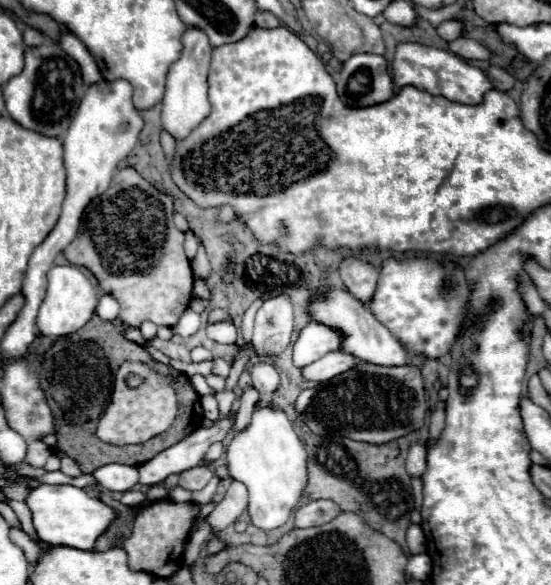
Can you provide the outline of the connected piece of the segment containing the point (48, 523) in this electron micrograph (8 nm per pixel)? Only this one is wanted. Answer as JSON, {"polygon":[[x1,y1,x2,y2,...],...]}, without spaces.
{"polygon":[[38,485,28,493,26,505,32,511,32,523,40,541,54,547,62,545,90,551,94,541,114,519,114,511,108,505,104,505,100,499,88,497,84,489,74,485]]}

